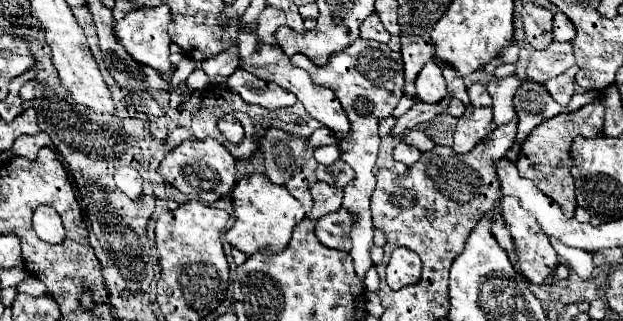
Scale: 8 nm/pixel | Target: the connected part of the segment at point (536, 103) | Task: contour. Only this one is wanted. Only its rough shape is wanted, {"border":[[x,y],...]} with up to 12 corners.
{"border":[[523,80],[513,98],[517,138],[507,160],[541,122],[567,112],[545,84]]}

